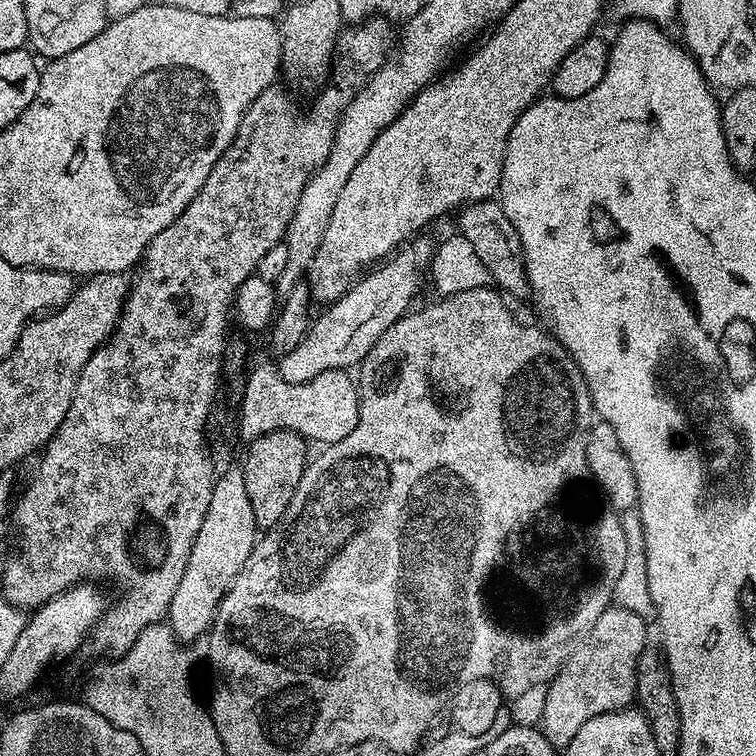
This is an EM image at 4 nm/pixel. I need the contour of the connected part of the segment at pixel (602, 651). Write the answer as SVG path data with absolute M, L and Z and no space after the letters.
M610 606L594 622L594 630L585 640L581 640L578 647L566 658L566 662L558 670L558 674L547 685L548 693L544 696L544 724L542 731L545 738L553 744L558 750L567 748L568 743L590 722L590 718L598 718L600 714L607 712L617 712L623 708L629 707L636 698L636 667L638 658L642 650L649 643L648 640L649 625L638 614L630 614L630 610L619 606Z

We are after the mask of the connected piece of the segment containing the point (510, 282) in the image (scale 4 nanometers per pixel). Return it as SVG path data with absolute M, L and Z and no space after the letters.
M495 199L478 200L474 204L467 205L460 214L459 235L464 236L474 246L478 258L482 258L482 263L486 265L486 270L492 276L492 284L509 297L527 297L530 289L528 275L524 269L522 242L514 222L506 218L502 206Z

